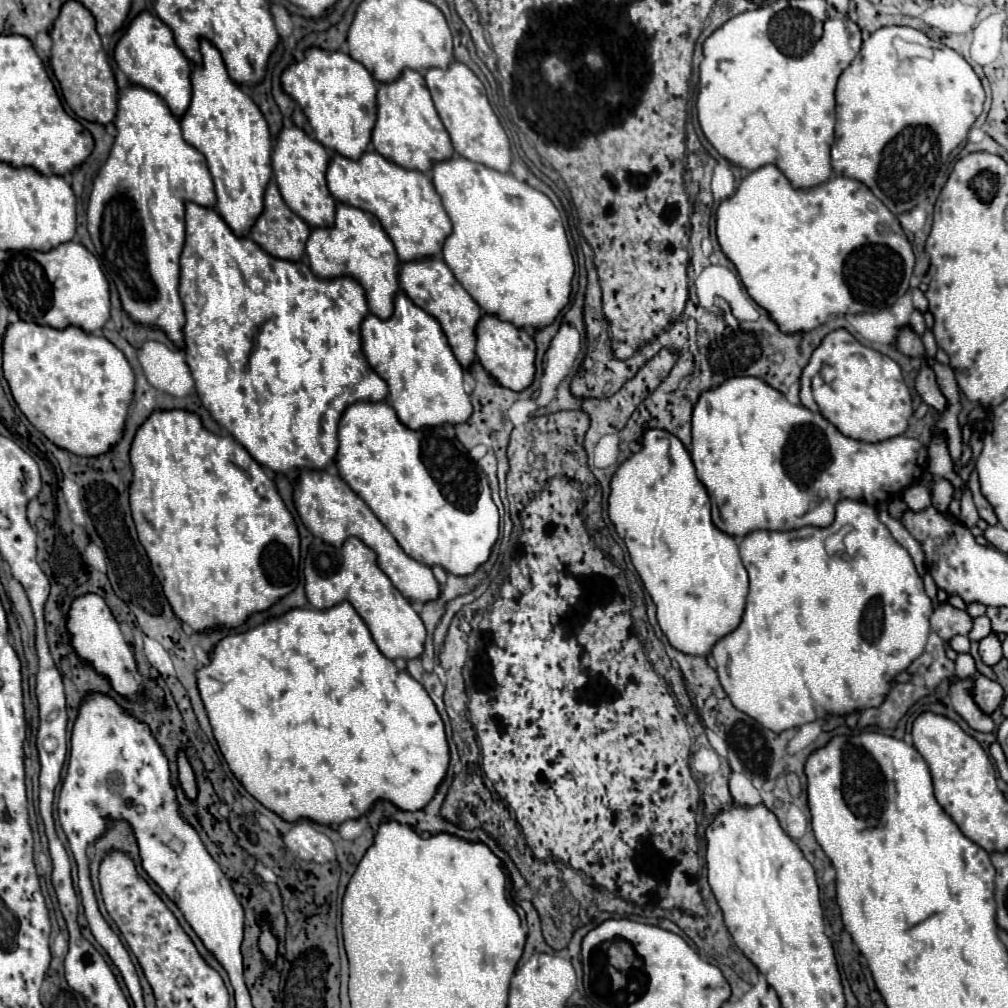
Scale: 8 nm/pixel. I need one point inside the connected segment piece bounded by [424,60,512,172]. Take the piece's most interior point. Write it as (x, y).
(460, 98)

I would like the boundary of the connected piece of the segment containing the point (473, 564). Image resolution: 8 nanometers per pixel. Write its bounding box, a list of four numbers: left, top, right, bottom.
[336,402,498,576]

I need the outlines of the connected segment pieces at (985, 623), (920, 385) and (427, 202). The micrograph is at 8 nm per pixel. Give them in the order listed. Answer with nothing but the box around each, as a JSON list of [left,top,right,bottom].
[[968,616,992,640],[916,364,946,414],[326,152,452,262]]

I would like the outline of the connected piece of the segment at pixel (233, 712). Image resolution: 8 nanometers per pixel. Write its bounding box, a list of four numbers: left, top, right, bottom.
[196,602,450,824]

